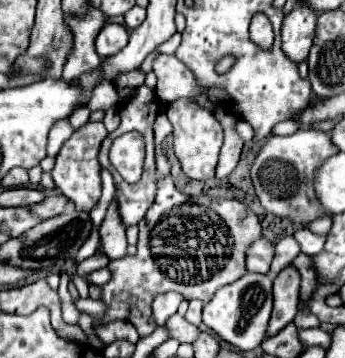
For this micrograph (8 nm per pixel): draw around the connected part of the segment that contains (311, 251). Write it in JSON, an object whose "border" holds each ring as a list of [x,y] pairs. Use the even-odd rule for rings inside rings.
{"border":[[[298,228],[298,230],[294,232],[294,238],[298,240],[302,252],[308,254],[308,256],[318,254],[318,252],[324,248],[324,240],[326,240],[324,236],[316,236],[316,234],[312,234],[308,228]]]}

